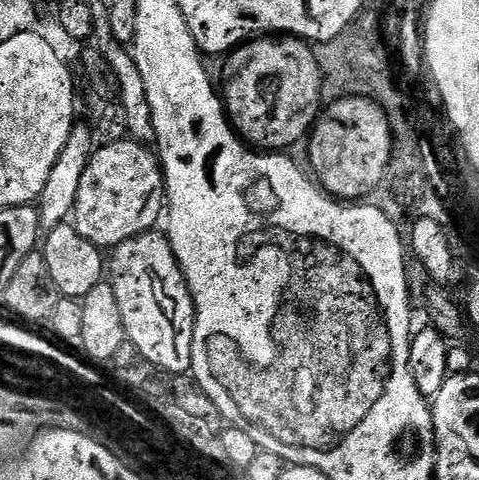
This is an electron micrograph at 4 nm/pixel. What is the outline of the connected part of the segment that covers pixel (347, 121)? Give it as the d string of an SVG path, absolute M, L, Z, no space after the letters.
M358 96L355 98L339 97L328 103L320 111L319 117L313 123L311 133L308 135L308 165L313 165L312 173L322 190L330 198L344 200L353 204L376 191L377 186L383 179L389 167L389 162L393 159L393 129L389 123L389 117L385 115L385 110L374 99L368 96Z

